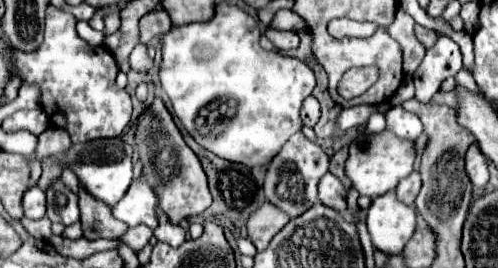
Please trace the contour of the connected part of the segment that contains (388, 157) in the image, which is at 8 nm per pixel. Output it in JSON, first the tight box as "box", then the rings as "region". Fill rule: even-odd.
{"box":[344,130,414,198],"region":[[[386,130],[380,134],[362,132],[350,144],[350,156],[344,164],[344,172],[352,180],[352,186],[360,192],[360,196],[376,198],[394,190],[398,180],[406,178],[414,170],[414,154],[414,144],[410,140],[398,140]]]}

